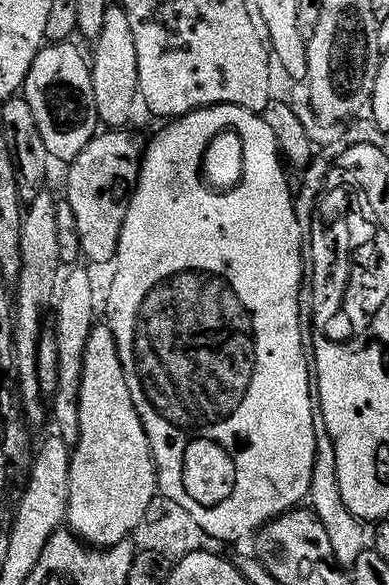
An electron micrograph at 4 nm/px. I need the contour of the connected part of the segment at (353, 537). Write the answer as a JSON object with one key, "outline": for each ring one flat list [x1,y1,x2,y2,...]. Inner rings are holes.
{"outline":[[315,371,310,375,311,405,314,407,314,427,316,435,316,457,314,461,314,477,312,478,312,494,310,507,322,521,326,533,330,533,330,545,338,548,338,558,345,568,352,569,358,557,370,547,370,531,361,520,346,509,346,501,342,501,342,489,338,489,338,461,336,460,336,446,326,429,326,421,320,409,321,394,319,380]]}

